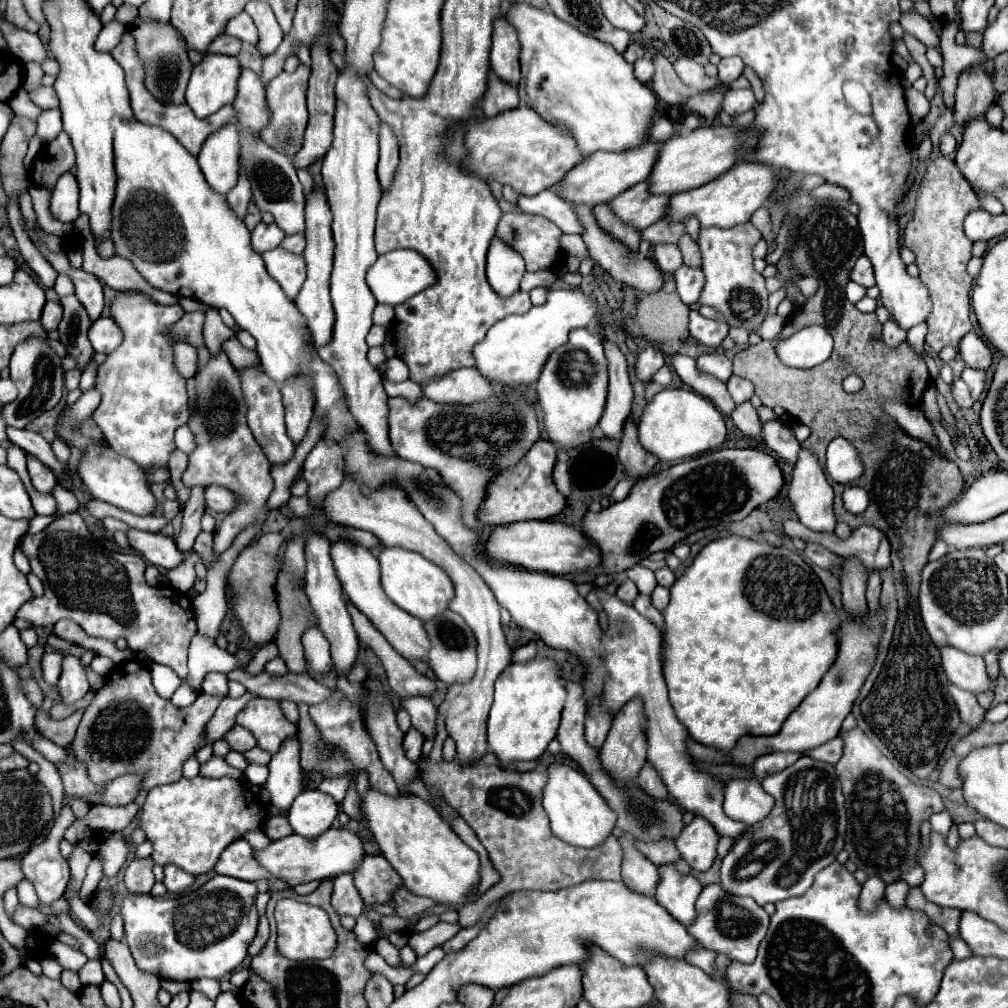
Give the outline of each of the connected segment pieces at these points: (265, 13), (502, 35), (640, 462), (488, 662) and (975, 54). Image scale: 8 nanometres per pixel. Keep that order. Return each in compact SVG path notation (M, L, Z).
M250 2L246 4L246 12L252 16L256 28L258 28L258 34L260 34L260 40L256 44L260 56L270 56L276 52L276 48L280 46L282 38L284 38L284 32L270 8L270 4L266 2Z
M500 16L494 22L494 34L492 34L492 52L490 52L490 64L492 72L514 86L520 82L520 42L514 32L514 26L506 22L504 16Z
M628 420L628 424L624 426L624 436L618 448L618 458L620 458L620 464L624 464L624 472L630 478L646 478L658 462L638 442L638 430L632 420Z
M344 480L344 484L332 492L322 506L322 514L326 514L332 522L346 524L352 528L368 530L374 536L378 536L384 546L402 546L412 552L422 554L436 566L440 566L450 580L454 582L456 596L450 602L450 610L458 612L466 624L472 628L476 636L476 654L478 654L478 668L474 676L464 684L452 684L448 688L448 694L444 702L438 706L438 712L446 720L448 736L456 742L458 762L462 766L472 766L476 760L488 754L486 744L486 720L492 706L492 694L494 694L494 680L502 674L502 670L512 662L512 648L506 642L502 624L500 624L500 604L494 600L494 594L490 592L488 584L478 576L478 572L466 564L452 548L434 532L430 522L418 514L414 504L404 496L402 490L394 486L380 488L372 494L362 494L358 486L352 480Z
M952 21L943 27L942 38L940 38L940 42L942 42L943 78L939 85L942 88L942 97L947 108L954 106L958 76L962 70L986 60L986 54L980 48L956 44L955 37L958 31L957 23Z

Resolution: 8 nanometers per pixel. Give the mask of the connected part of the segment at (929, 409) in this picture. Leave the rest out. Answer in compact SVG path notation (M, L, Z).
M930 387L923 394L923 405L927 417L935 420L942 420L941 412L937 403L937 389Z

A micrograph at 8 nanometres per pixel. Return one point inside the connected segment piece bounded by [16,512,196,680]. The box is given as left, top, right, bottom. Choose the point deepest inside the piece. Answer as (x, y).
(103, 591)

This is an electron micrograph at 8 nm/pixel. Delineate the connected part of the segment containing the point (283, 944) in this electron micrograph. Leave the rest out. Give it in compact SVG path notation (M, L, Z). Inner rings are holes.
M282 899L275 907L277 924L277 950L290 960L310 960L310 958L328 958L336 948L336 932L326 916L324 908L302 904L301 902Z

